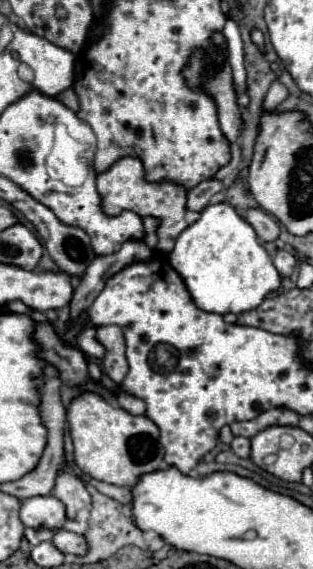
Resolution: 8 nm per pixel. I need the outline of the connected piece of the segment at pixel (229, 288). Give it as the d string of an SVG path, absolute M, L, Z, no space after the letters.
M213 204L201 212L201 218L187 226L169 252L169 264L185 282L193 302L215 314L241 314L257 308L267 294L281 288L281 274L273 266L267 250L257 242L255 230L227 204Z

